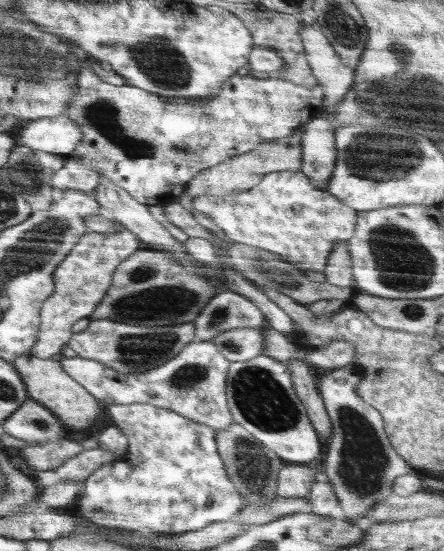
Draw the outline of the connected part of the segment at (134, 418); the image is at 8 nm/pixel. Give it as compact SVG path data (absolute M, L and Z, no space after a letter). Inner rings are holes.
M112 404L108 405L107 411L117 428L128 437L127 451L114 462L101 466L85 480L77 502L69 507L71 513L84 517L100 528L128 528L128 531L138 530L145 534L178 534L236 517L243 509L243 498L224 468L217 451L216 432L211 426L151 404Z

